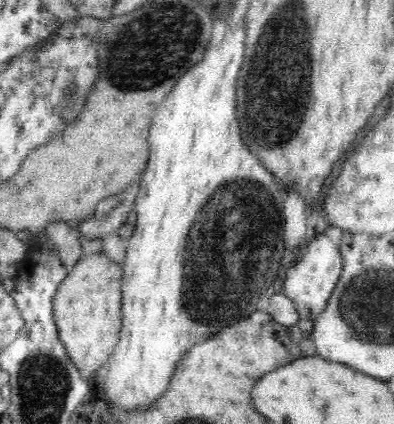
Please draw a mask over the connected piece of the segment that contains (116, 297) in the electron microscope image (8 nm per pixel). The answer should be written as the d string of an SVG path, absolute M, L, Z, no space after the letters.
M96 248L88 249L59 286L53 302L58 338L74 366L84 376L100 369L112 356L121 331L122 277L119 263Z

